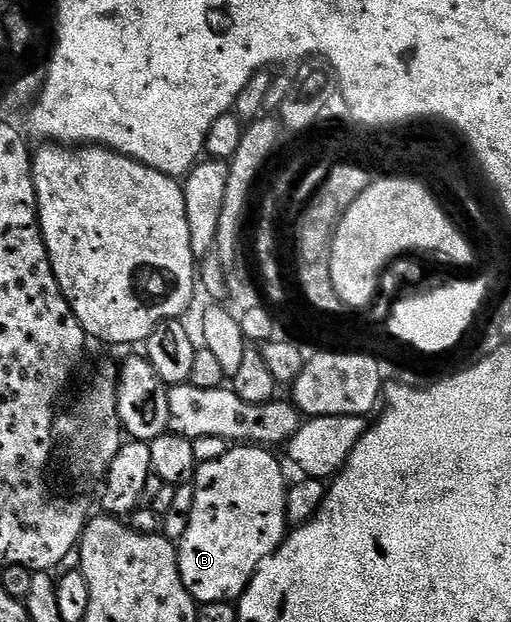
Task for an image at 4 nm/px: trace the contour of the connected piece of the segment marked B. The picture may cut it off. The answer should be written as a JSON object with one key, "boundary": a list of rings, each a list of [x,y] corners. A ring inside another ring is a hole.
{"boundary":[[[236,445],[218,461],[199,464],[194,480],[194,505],[190,509],[190,521],[186,533],[178,541],[178,569],[182,573],[182,585],[191,593],[197,604],[232,603],[239,600],[252,574],[282,545],[290,528],[286,517],[286,497],[290,486],[284,480],[280,463],[264,445]]]}

